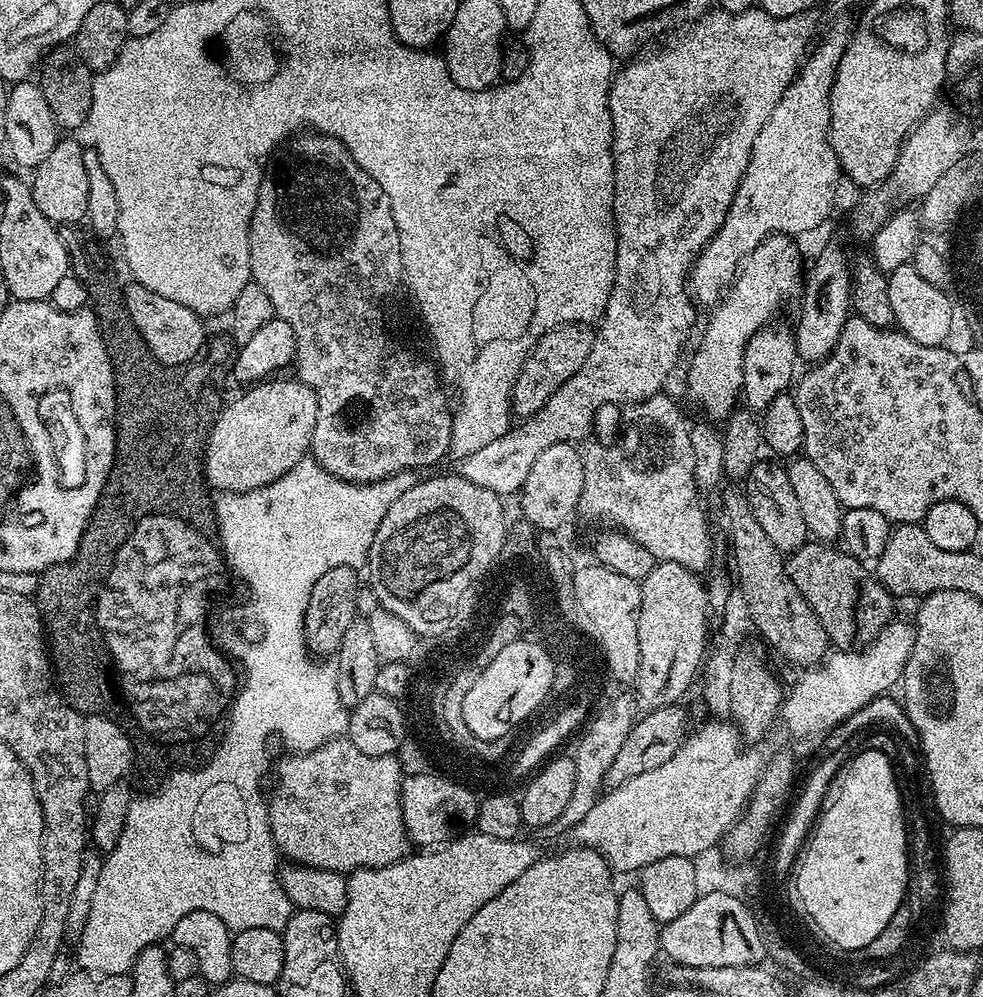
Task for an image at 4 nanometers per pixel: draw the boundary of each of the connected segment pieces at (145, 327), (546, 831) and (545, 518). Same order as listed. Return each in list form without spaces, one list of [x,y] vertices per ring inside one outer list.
[[[135,282],[129,285],[129,288],[123,289],[126,310],[130,310],[130,318],[146,347],[150,349],[152,359],[157,360],[165,368],[189,364],[190,361],[197,359],[206,347],[205,321],[202,317],[194,310],[182,306],[182,302],[162,298],[162,294],[154,294],[154,290],[146,286]]]
[[[631,695],[620,696],[613,704],[606,705],[597,716],[596,714],[597,712],[579,733],[580,741],[577,742],[576,752],[574,751],[572,756],[574,794],[570,794],[570,802],[567,804],[566,810],[562,810],[562,814],[558,814],[558,818],[542,830],[542,836],[548,840],[558,839],[563,832],[564,835],[571,833],[572,828],[578,826],[578,822],[582,822],[582,818],[586,818],[586,814],[590,814],[590,810],[594,810],[598,799],[596,787],[605,783],[610,762],[614,762],[614,758],[618,758],[618,750],[622,750],[622,742],[626,742],[626,734],[630,734],[632,725],[638,719],[638,708]]]
[[[575,443],[555,444],[538,454],[519,491],[525,497],[528,517],[535,520],[536,524],[543,524],[550,531],[553,524],[560,524],[563,518],[571,521],[575,517],[575,512],[580,508],[583,485],[584,458],[581,449]]]

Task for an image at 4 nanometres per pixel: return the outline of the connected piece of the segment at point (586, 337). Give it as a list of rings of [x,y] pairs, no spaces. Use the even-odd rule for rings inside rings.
[[[560,324],[554,329],[548,331],[543,338],[536,343],[532,351],[524,359],[522,370],[512,387],[510,405],[517,412],[517,417],[533,416],[546,402],[550,402],[550,394],[562,386],[586,362],[586,354],[590,354],[592,337],[594,335],[591,327],[582,324]]]

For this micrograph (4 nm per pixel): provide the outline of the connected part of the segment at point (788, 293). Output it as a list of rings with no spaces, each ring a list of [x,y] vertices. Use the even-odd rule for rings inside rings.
[[[770,234],[761,241],[759,246],[744,259],[740,265],[736,279],[728,287],[728,291],[720,297],[720,303],[711,309],[712,317],[704,328],[704,337],[700,340],[700,349],[692,356],[688,364],[688,396],[714,419],[723,421],[737,407],[744,386],[744,348],[748,340],[762,328],[773,323],[776,311],[791,298],[795,297],[802,288],[802,268],[800,272],[800,252],[796,249],[797,241],[783,234]]]

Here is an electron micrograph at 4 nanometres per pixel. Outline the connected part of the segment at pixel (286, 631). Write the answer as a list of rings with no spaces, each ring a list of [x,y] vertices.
[[[305,458],[291,468],[282,478],[270,482],[263,487],[263,491],[254,492],[247,496],[228,496],[222,499],[219,505],[220,521],[224,527],[224,541],[228,545],[228,553],[232,558],[232,563],[239,568],[248,580],[255,585],[255,592],[260,596],[257,600],[259,617],[263,617],[264,628],[267,633],[259,637],[255,642],[248,642],[244,648],[244,672],[248,675],[248,685],[241,687],[235,693],[234,699],[230,704],[230,715],[232,721],[228,724],[228,733],[224,736],[224,741],[220,744],[220,749],[212,756],[209,764],[204,764],[201,768],[184,768],[181,772],[176,772],[167,777],[164,785],[157,792],[152,792],[149,796],[137,795],[130,806],[130,814],[126,814],[126,826],[122,826],[122,834],[114,846],[103,857],[101,873],[98,875],[98,886],[94,889],[93,905],[90,906],[89,918],[86,919],[83,932],[78,936],[80,945],[76,948],[76,960],[81,969],[98,976],[109,976],[118,974],[119,976],[131,973],[132,964],[142,954],[142,950],[159,945],[160,940],[168,940],[171,937],[174,926],[186,914],[194,910],[206,910],[206,914],[215,914],[217,918],[222,918],[226,926],[233,933],[242,930],[274,930],[283,933],[286,922],[293,914],[294,906],[290,898],[282,890],[280,877],[278,875],[278,853],[275,844],[272,842],[272,831],[268,825],[268,806],[266,796],[260,793],[260,779],[264,776],[264,771],[268,768],[268,752],[264,747],[268,744],[268,736],[275,732],[280,732],[280,736],[289,744],[291,751],[296,754],[313,752],[320,748],[328,740],[334,740],[343,737],[348,730],[348,718],[350,709],[344,705],[338,696],[338,686],[336,685],[336,670],[331,663],[319,664],[313,653],[308,647],[307,641],[304,640],[304,615],[310,602],[310,594],[314,590],[314,582],[326,574],[326,570],[334,570],[334,566],[350,566],[357,570],[363,569],[368,562],[370,546],[374,542],[374,534],[378,534],[378,526],[382,526],[382,518],[386,518],[388,506],[388,484],[381,480],[376,484],[352,484],[348,480],[338,478],[319,464],[315,458]]]

